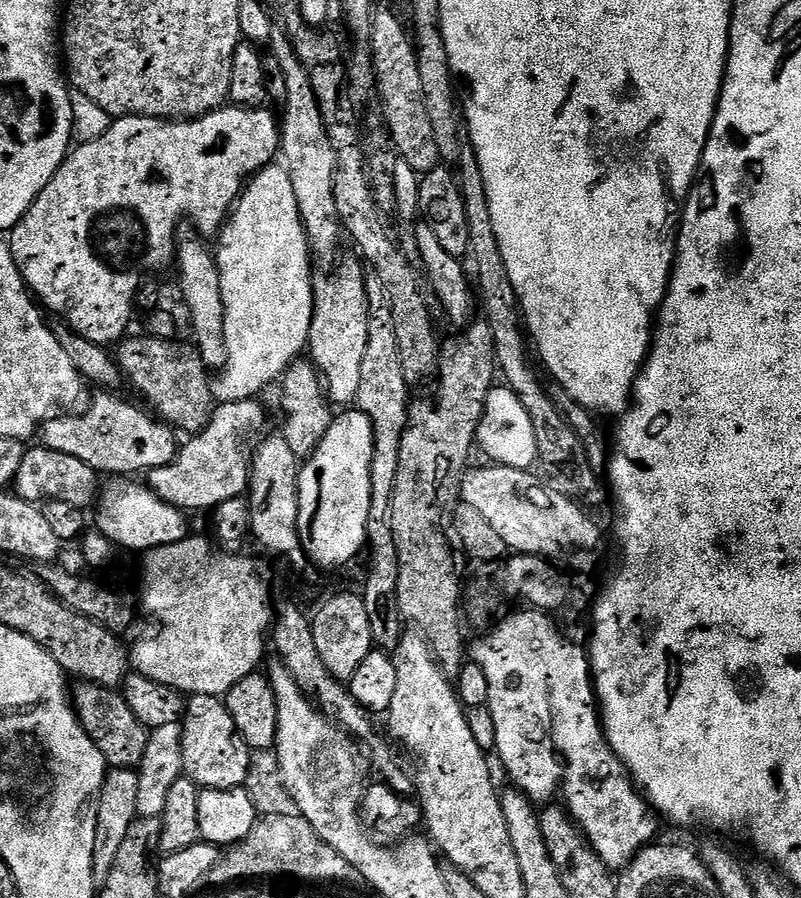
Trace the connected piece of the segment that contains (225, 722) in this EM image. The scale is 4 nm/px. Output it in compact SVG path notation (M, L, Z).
M193 696L185 703L184 719L180 724L182 730L182 766L184 767L183 775L188 779L193 780L196 787L199 789L213 788L214 790L228 791L231 788L243 788L248 783L248 770L252 765L252 752L249 749L248 743L243 740L238 734L238 730L234 726L234 718L230 718L230 710L225 706L223 699L218 696Z

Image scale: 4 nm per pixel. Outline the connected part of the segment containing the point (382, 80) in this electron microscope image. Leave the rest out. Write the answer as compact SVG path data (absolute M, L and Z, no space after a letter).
M377 7L366 33L372 43L370 59L376 88L380 90L380 102L384 106L384 122L392 135L396 156L405 160L418 173L426 173L441 167L438 142L430 126L430 114L426 114L426 98L422 94L422 77L418 71L418 54L409 29L388 8Z

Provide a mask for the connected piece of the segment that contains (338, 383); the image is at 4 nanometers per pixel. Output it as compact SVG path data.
M356 260L350 261L349 264L337 263L328 272L329 276L317 275L312 282L312 325L306 352L312 363L316 365L316 371L320 373L320 379L329 401L336 406L339 404L348 406L355 401L358 394L358 382L362 379L362 358L366 358L368 321L370 319L368 288L364 285L365 269L362 267L361 261Z

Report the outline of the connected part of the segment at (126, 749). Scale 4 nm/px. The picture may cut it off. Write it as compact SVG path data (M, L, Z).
M80 682L77 685L77 688L71 689L70 703L94 746L102 750L105 765L133 770L139 768L142 754L146 754L149 729L144 728L138 718L134 718L134 712L119 691L104 688L101 684Z

